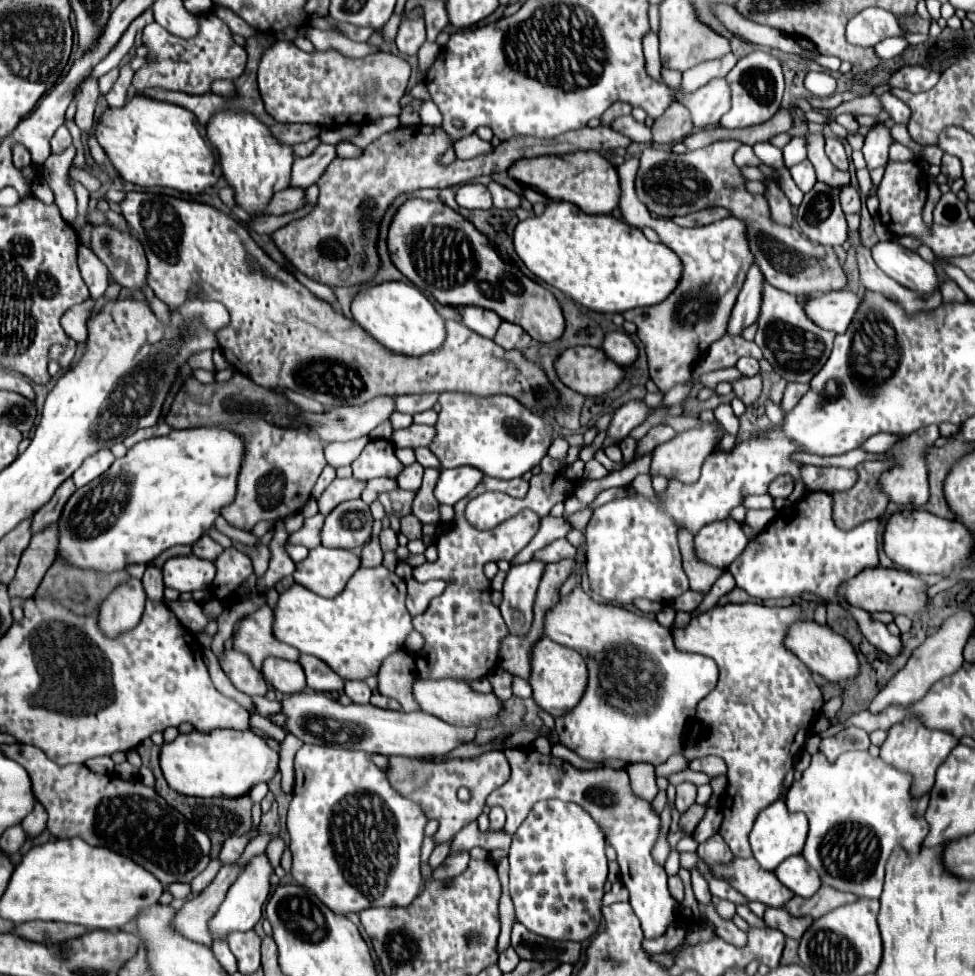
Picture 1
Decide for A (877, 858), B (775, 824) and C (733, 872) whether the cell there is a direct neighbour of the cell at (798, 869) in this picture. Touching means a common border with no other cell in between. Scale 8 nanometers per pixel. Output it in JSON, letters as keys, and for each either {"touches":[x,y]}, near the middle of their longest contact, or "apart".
{"A":{"touches":[812,868]},"B":{"touches":[785,859]},"C":{"touches":[782,883]}}

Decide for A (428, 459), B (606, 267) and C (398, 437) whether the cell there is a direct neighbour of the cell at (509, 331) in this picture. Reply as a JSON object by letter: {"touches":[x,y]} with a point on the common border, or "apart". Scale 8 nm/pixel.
{"A":"apart","B":"apart","C":"apart"}

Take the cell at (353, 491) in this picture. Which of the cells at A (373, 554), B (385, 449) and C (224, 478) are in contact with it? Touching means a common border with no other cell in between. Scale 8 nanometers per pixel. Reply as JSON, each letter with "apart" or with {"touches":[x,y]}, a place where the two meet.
{"A":"apart","B":{"touches":[358,479]},"C":"apart"}

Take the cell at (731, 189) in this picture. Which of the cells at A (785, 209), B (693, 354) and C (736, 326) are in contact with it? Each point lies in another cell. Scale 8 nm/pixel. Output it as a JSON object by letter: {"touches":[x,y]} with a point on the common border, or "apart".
{"A":{"touches":[771,214]},"B":{"touches":[747,235]},"C":{"touches":[761,271]}}

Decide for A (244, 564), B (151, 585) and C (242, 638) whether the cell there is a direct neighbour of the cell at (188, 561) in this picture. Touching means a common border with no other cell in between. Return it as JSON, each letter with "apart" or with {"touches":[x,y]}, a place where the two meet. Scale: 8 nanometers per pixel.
{"A":{"touches":[215,574]},"B":{"touches":[162,577]},"C":"apart"}

